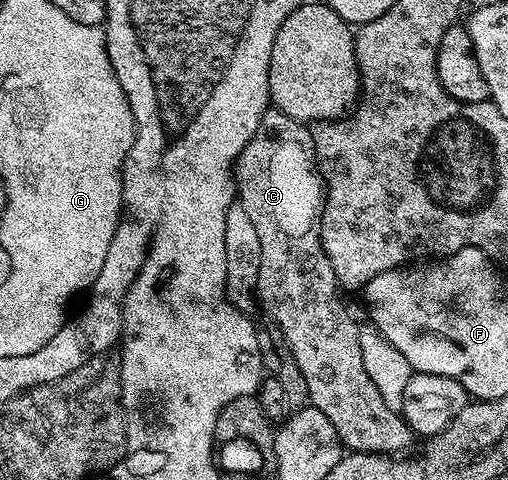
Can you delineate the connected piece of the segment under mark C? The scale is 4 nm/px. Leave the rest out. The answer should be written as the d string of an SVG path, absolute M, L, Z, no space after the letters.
M265 112L254 138L250 138L236 159L234 179L238 202L254 221L258 242L262 242L262 266L258 270L256 287L258 304L272 315L273 322L277 324L273 325L286 338L288 349L294 354L294 362L298 362L298 370L302 370L302 378L306 378L308 404L330 418L345 449L378 452L390 457L407 453L404 451L414 441L413 430L397 409L386 406L382 394L378 394L378 386L374 386L374 382L370 382L370 374L366 374L360 345L361 329L356 328L340 301L334 266L330 266L330 258L326 258L326 250L322 250L319 227L314 226L322 211L324 189L316 167L316 151L309 125L290 118L284 112Z

